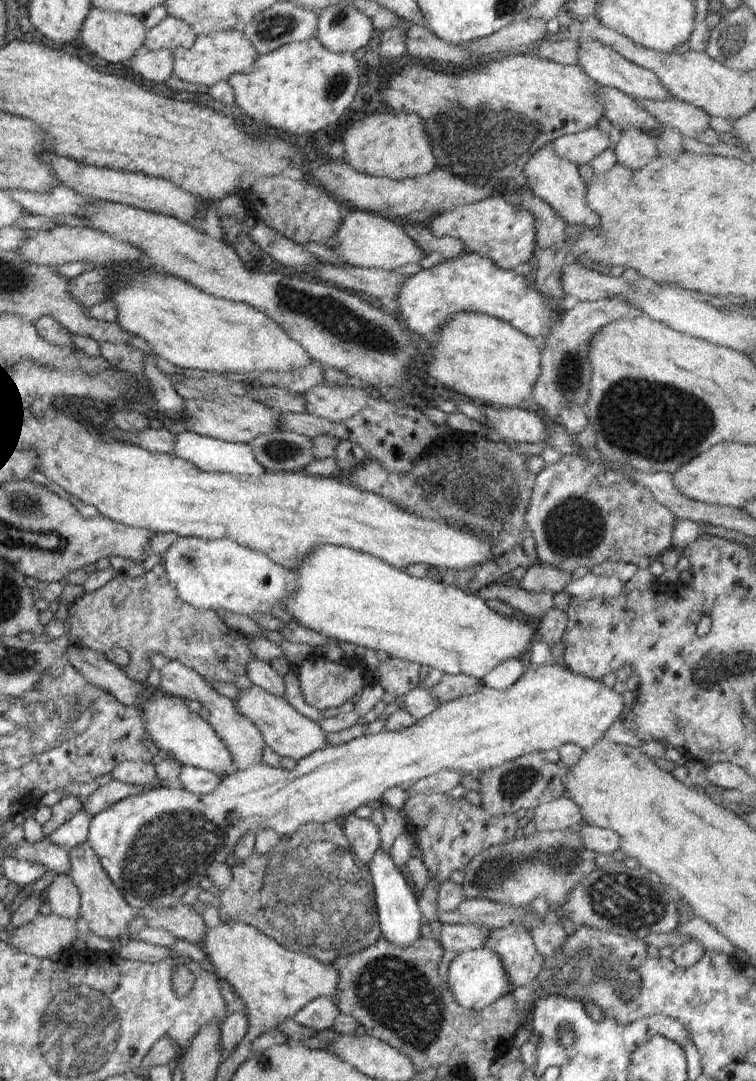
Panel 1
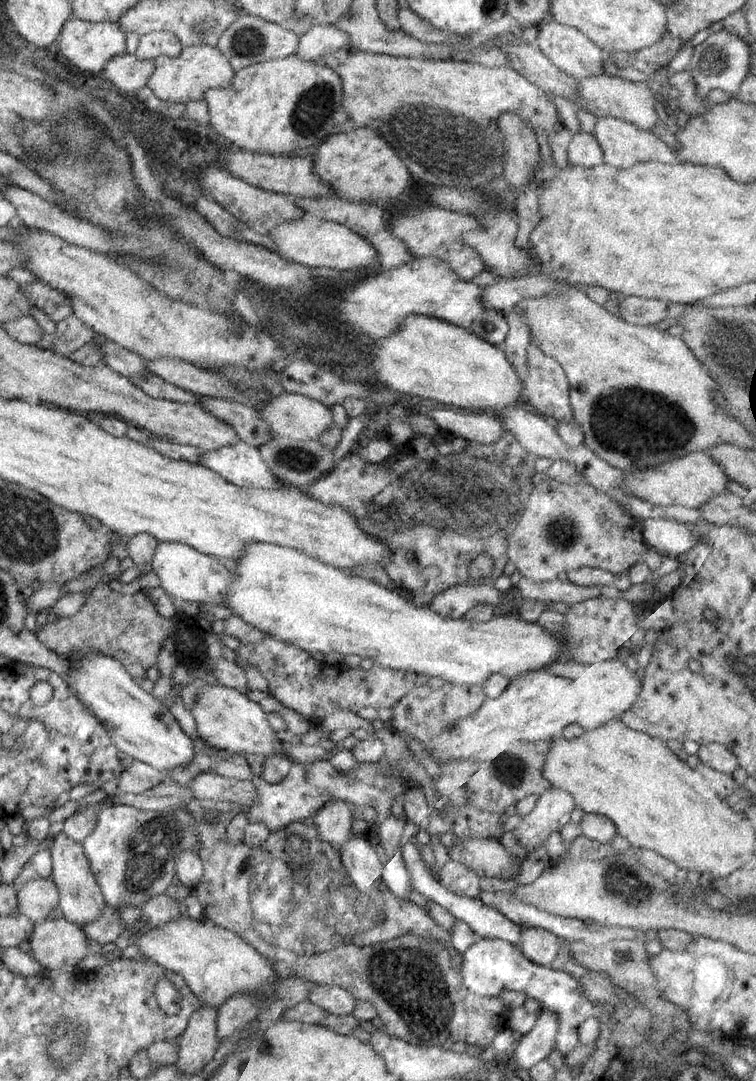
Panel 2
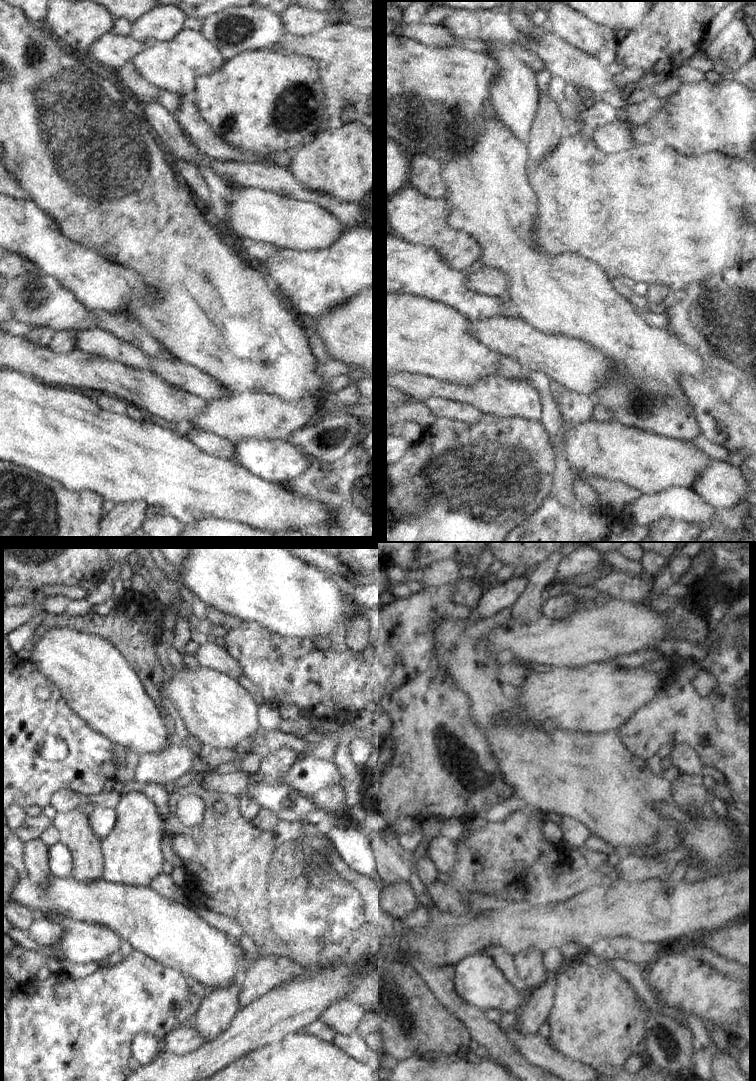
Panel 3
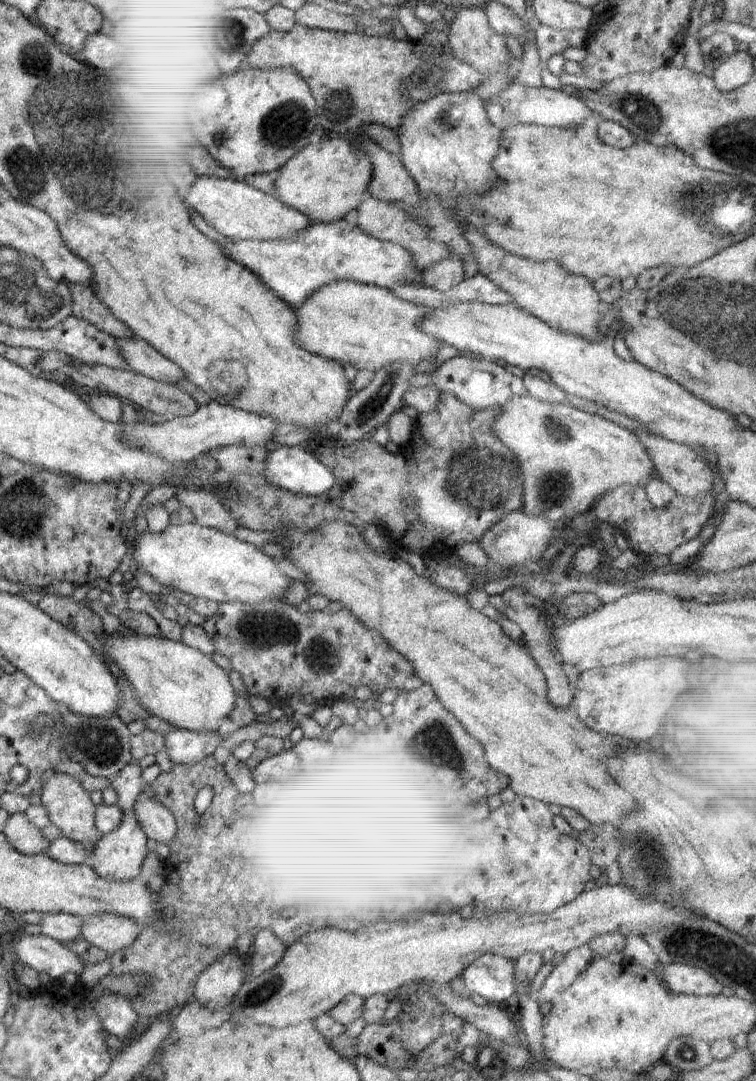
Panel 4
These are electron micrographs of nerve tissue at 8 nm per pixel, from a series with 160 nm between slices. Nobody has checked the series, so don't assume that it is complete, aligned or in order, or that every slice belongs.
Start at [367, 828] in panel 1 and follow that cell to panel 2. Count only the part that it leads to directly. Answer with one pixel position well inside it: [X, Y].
[335, 821]

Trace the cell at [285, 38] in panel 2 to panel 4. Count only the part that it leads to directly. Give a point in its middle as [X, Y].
[228, 38]

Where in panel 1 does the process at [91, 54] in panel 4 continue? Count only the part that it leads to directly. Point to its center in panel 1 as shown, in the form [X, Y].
[158, 67]

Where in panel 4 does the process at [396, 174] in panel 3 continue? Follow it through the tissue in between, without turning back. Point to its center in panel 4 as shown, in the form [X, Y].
[328, 181]

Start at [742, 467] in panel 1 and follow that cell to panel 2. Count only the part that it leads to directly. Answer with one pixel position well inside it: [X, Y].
[690, 482]

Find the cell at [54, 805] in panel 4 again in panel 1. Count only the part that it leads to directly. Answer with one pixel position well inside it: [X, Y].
[103, 910]

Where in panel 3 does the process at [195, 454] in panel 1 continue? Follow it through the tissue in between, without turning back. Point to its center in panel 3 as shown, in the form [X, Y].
[277, 462]

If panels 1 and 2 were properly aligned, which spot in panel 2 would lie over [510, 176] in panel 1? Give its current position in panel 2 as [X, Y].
[501, 187]

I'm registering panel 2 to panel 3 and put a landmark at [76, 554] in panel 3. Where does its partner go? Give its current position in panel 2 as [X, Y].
[64, 557]

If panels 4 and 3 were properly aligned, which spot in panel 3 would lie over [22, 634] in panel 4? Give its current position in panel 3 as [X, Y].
[25, 642]

